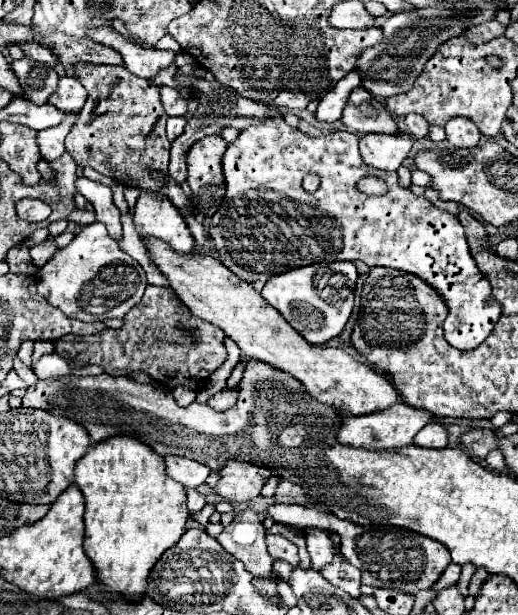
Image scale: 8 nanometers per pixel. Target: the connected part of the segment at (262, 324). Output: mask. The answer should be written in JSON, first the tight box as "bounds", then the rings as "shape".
{"bounds":[144,238,398,416],"shape":[[[148,238],[144,242],[150,262],[168,278],[168,284],[188,310],[196,318],[222,328],[224,334],[238,344],[244,356],[266,360],[266,364],[292,374],[306,386],[312,398],[336,406],[344,416],[378,412],[398,402],[398,392],[384,374],[368,364],[360,364],[342,348],[306,344],[306,340],[254,290],[252,284],[240,280],[220,264],[218,258],[208,254],[178,254],[170,244],[158,238]]]}

